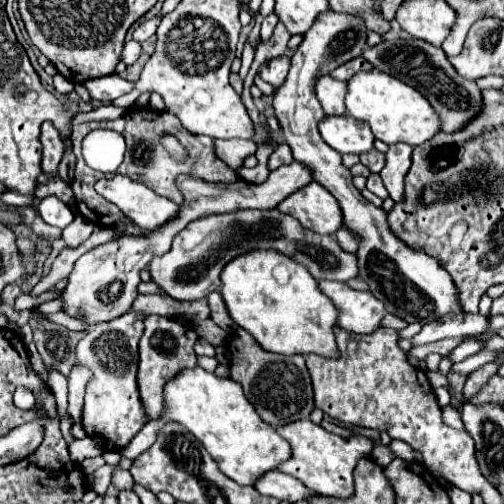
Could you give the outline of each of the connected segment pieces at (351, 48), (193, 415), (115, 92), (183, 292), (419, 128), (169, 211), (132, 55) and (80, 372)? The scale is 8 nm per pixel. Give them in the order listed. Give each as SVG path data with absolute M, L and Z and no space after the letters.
M333 10L321 12L321 16L317 16L309 32L303 36L303 42L295 50L283 86L275 92L273 100L275 116L283 128L285 142L293 150L293 158L301 164L307 164L313 174L313 180L323 184L337 198L345 226L355 236L361 238L361 246L357 252L359 278L363 278L369 284L371 294L385 304L387 312L403 318L405 322L419 322L419 324L441 320L441 316L447 314L449 316L465 314L459 304L457 286L453 284L449 272L425 252L413 250L407 244L403 244L389 230L385 220L387 212L383 208L373 206L369 200L361 196L361 192L353 186L351 172L343 166L341 154L333 152L333 148L329 148L321 140L321 134L317 130L317 124L325 116L325 112L313 90L315 78L329 74L333 68L341 66L353 56L361 56L365 44L367 44L365 20L361 20L359 16L345 16Z
M199 366L183 368L175 378L171 376L167 380L167 386L163 388L163 398L165 406L161 418L147 422L145 428L141 428L131 444L121 450L123 458L133 460L141 452L145 452L153 444L157 432L167 422L177 422L185 430L189 430L207 448L207 452L219 464L221 472L225 472L237 484L253 486L261 474L265 474L267 470L275 470L279 462L291 456L289 442L283 440L275 428L265 424L257 416L255 408L249 404L249 400L245 400L241 384L237 384L235 380L219 378L201 370Z
M117 74L101 76L97 80L87 80L83 86L87 88L89 96L93 100L99 100L99 102L115 100L115 98L119 98L123 94L129 94L135 88L135 84L131 80L125 80L125 78L117 76Z
M237 210L231 214L211 214L199 220L193 220L191 224L187 224L175 238L173 238L173 246L165 256L153 258L153 262L149 264L149 272L155 284L159 284L165 292L169 292L171 298L175 300L201 300L205 298L209 292L219 290L219 272L221 268L233 260L235 256L249 252L249 250L257 250L257 248L273 248L279 250L281 254L293 258L295 262L303 264L311 276L315 280L339 280L339 282L347 282L351 278L357 276L357 262L353 254L347 254L345 250L339 248L337 238L335 236L317 236L317 232L309 232L307 228L303 228L299 224L299 220L295 220L289 214L275 210Z
M377 68L357 72L351 80L347 80L345 108L349 116L367 122L375 138L383 140L385 144L407 142L411 146L419 146L439 132L439 116L425 100L425 96Z
M115 174L95 184L95 190L105 200L113 202L133 224L141 230L155 230L177 214L177 204L155 194L145 184L129 180L129 176Z
M131 40L131 42L127 42L127 44L125 44L125 48L123 48L121 62L123 62L123 64L127 64L127 66L131 66L137 62L139 54L141 54L141 44L139 44L139 42L135 42L135 40Z
M75 366L69 374L69 414L75 424L81 422L83 394L85 394L85 384L89 378L91 378L91 372L85 366Z

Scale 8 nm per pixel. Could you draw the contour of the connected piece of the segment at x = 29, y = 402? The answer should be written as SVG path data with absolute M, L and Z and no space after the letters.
M18 387L13 396L14 405L22 410L30 410L35 406L35 397L32 394L29 389Z

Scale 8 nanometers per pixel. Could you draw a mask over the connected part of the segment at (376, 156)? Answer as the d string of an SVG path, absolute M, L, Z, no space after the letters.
M373 148L365 156L361 156L361 164L365 164L371 172L381 172L381 168L385 166L385 154Z

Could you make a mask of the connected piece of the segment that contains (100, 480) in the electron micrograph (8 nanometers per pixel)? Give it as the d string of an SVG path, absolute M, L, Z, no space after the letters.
M105 464L95 472L95 480L93 480L93 490L97 494L105 494L108 486L111 483L113 468Z

